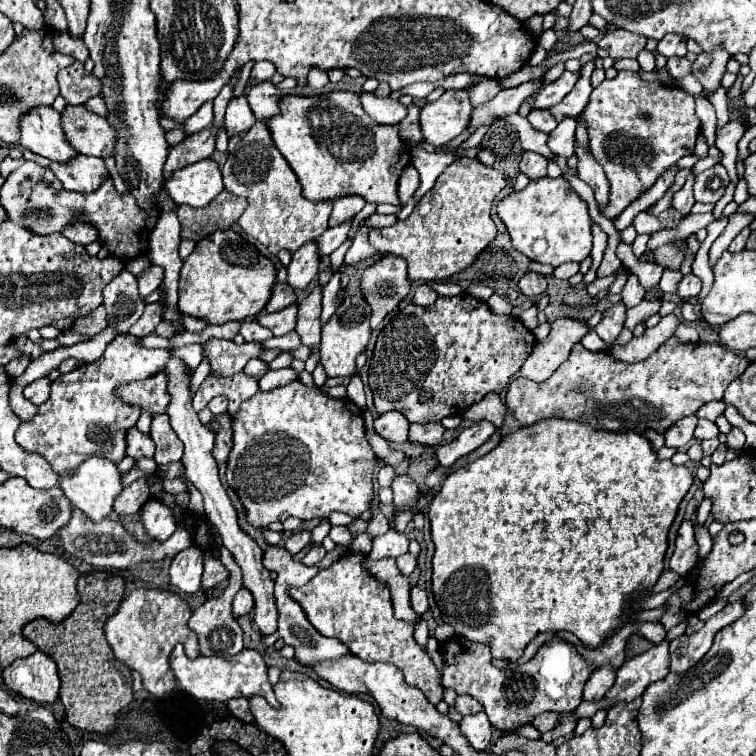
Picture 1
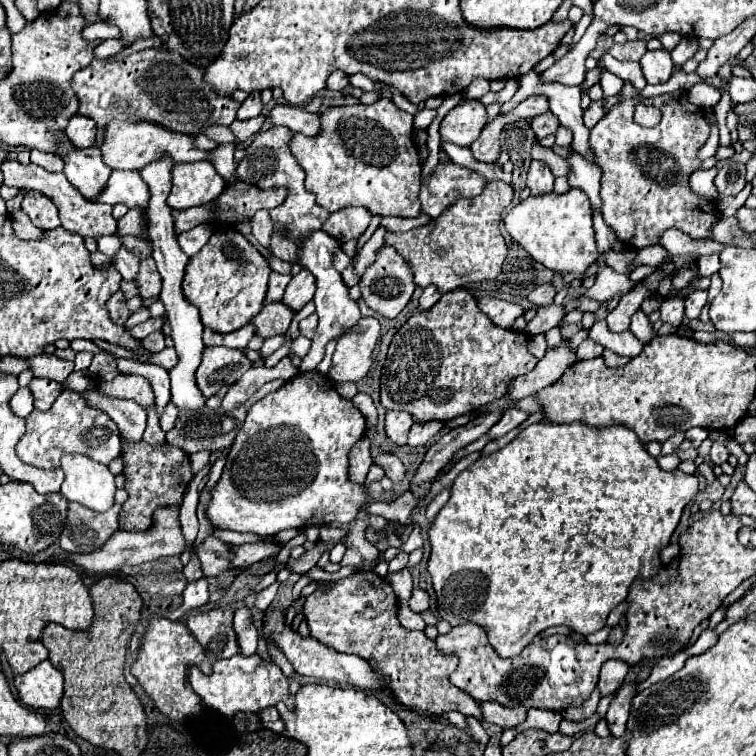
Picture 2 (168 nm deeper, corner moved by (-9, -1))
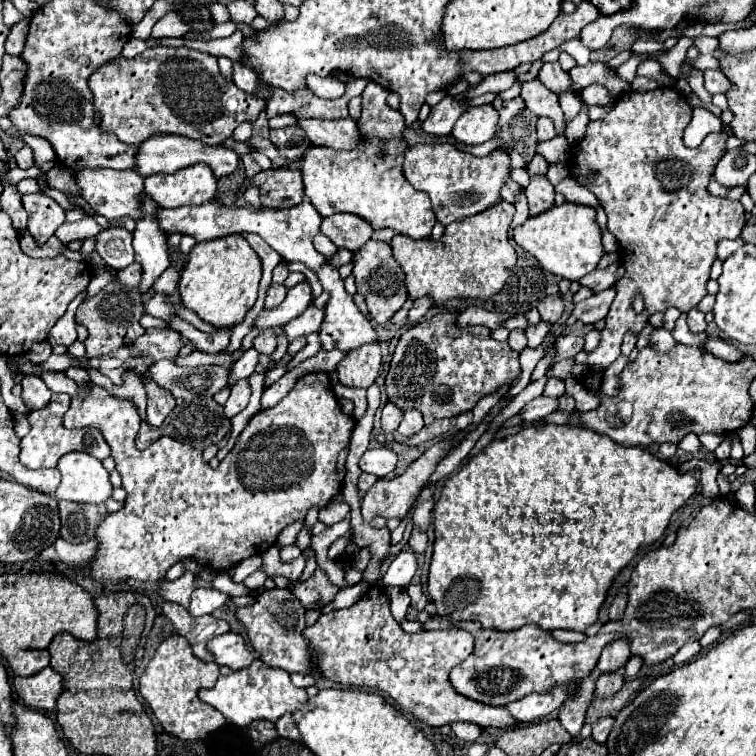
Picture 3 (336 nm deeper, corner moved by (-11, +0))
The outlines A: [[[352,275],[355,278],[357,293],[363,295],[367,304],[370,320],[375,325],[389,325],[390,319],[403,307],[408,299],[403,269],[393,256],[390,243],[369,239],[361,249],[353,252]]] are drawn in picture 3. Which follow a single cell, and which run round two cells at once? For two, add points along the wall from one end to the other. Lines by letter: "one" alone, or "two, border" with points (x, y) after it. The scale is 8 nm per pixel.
A: one

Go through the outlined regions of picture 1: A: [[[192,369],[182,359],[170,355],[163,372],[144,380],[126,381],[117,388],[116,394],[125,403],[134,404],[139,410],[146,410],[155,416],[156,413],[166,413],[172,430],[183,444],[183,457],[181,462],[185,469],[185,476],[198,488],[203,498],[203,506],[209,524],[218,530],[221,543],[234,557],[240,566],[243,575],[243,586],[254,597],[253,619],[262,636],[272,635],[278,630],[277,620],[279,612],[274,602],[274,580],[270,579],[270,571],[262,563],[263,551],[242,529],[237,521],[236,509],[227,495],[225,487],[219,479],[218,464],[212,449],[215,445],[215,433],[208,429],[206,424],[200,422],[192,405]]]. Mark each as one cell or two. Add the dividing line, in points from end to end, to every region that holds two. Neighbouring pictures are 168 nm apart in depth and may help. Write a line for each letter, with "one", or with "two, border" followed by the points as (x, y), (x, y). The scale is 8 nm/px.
A: two, border (162, 372), (167, 379), (166, 389), (169, 395), (169, 401), (165, 408), (166, 412)

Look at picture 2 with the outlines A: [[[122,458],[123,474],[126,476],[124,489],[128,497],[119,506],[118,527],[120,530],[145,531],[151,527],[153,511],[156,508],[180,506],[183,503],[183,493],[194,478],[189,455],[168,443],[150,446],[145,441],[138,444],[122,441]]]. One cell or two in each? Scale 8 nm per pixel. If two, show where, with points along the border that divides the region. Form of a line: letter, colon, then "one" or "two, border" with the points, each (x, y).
A: one

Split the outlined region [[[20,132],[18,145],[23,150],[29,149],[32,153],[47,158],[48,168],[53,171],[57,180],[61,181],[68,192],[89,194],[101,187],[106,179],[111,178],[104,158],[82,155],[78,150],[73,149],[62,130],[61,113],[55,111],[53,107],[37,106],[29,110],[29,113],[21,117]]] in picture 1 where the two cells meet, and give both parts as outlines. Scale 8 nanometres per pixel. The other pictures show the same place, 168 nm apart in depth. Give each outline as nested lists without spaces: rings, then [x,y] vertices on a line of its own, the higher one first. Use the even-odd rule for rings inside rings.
[[[37,106],[21,117],[19,146],[45,157],[48,163],[66,163],[79,156],[62,130],[61,113],[51,106]]]
[[[79,154],[66,163],[51,162],[48,168],[68,192],[89,194],[111,178],[104,158],[89,155]]]

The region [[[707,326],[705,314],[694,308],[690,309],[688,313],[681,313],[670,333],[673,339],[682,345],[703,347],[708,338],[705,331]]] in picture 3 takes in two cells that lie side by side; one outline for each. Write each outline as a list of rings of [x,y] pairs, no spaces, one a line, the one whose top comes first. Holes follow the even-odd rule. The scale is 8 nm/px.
[[[697,308],[690,309],[687,314],[687,325],[689,325],[689,331],[694,334],[705,333],[708,323],[705,321],[705,314],[699,311]]]
[[[681,313],[679,319],[675,323],[675,327],[673,327],[672,331],[670,332],[673,335],[673,339],[677,342],[681,343],[682,345],[689,345],[690,346],[698,346],[703,347],[706,339],[708,338],[708,334],[705,333],[691,333],[689,331],[689,325],[687,325],[687,314]]]

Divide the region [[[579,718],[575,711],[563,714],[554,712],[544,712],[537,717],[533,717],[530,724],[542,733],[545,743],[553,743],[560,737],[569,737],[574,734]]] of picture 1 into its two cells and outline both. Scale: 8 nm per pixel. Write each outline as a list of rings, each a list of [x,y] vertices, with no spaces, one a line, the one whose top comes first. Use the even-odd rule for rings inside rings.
[[[575,711],[560,714],[559,721],[554,729],[542,734],[542,739],[545,743],[553,743],[560,737],[569,737],[574,734],[576,724],[579,718]]]
[[[544,712],[537,717],[533,717],[530,724],[532,724],[534,728],[538,729],[540,733],[544,734],[547,733],[547,731],[554,729],[555,725],[557,725],[559,721],[559,717],[560,714]]]

